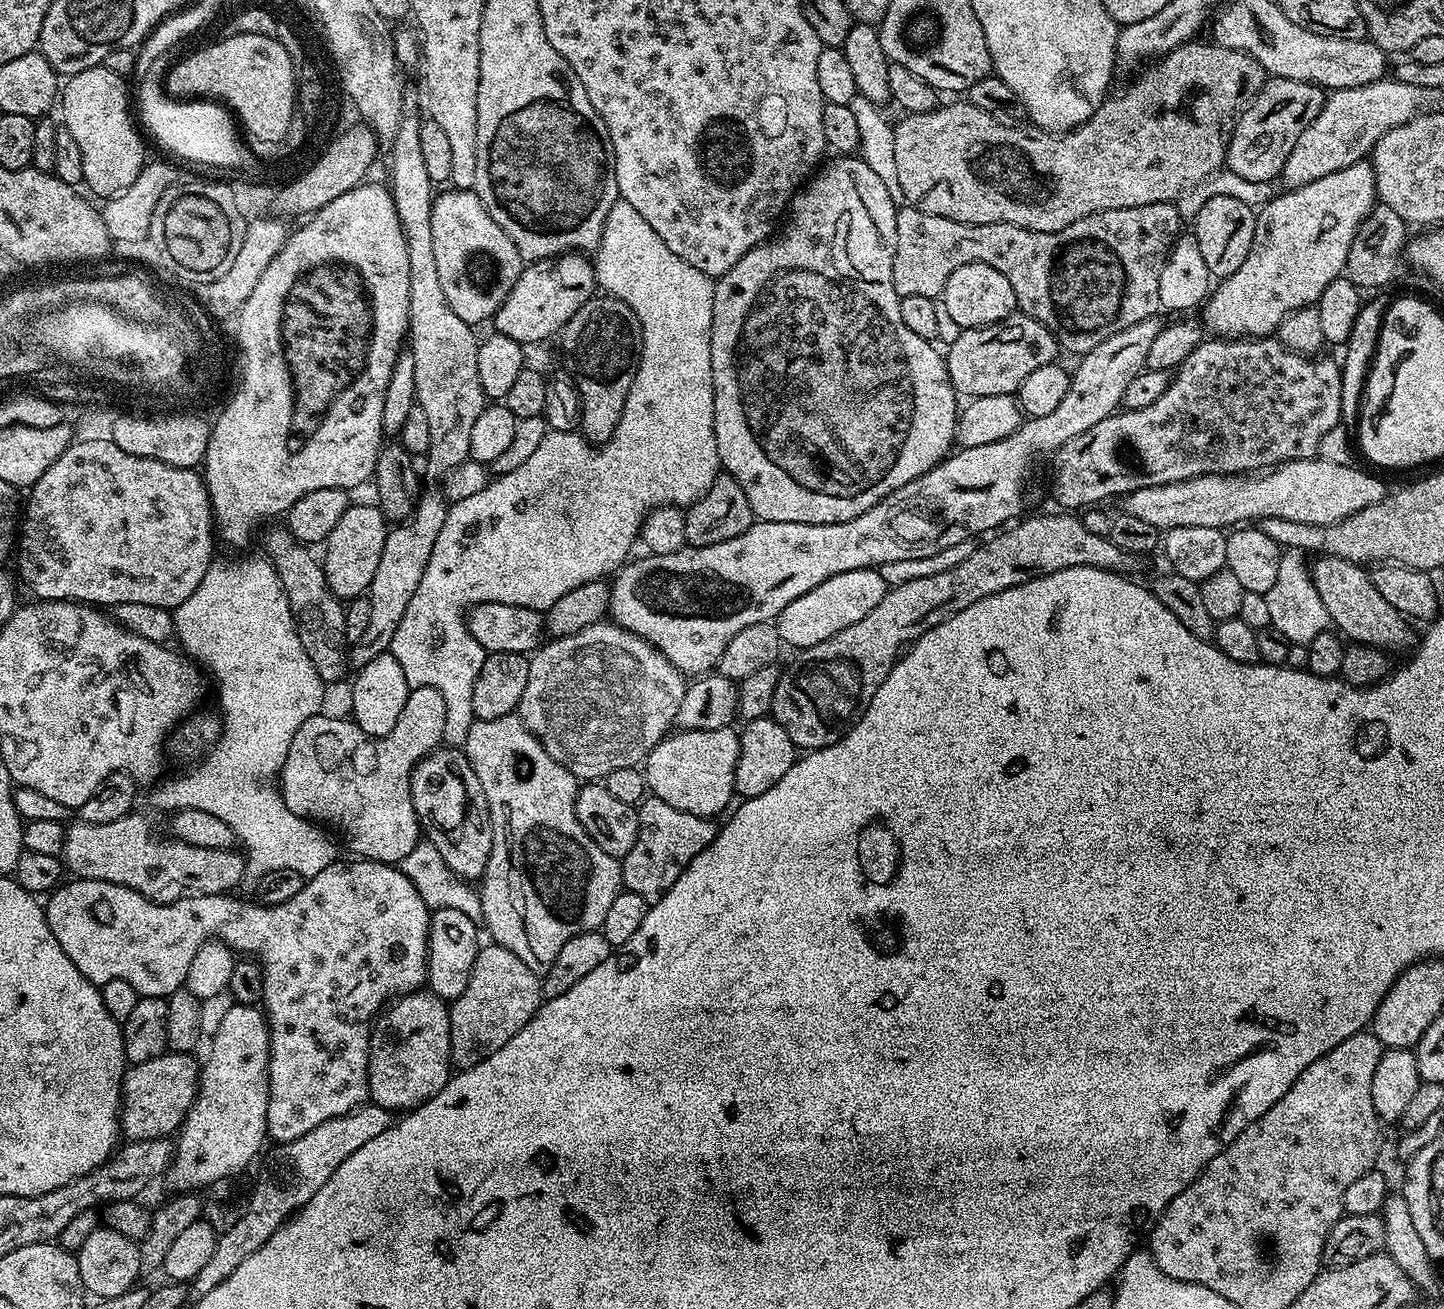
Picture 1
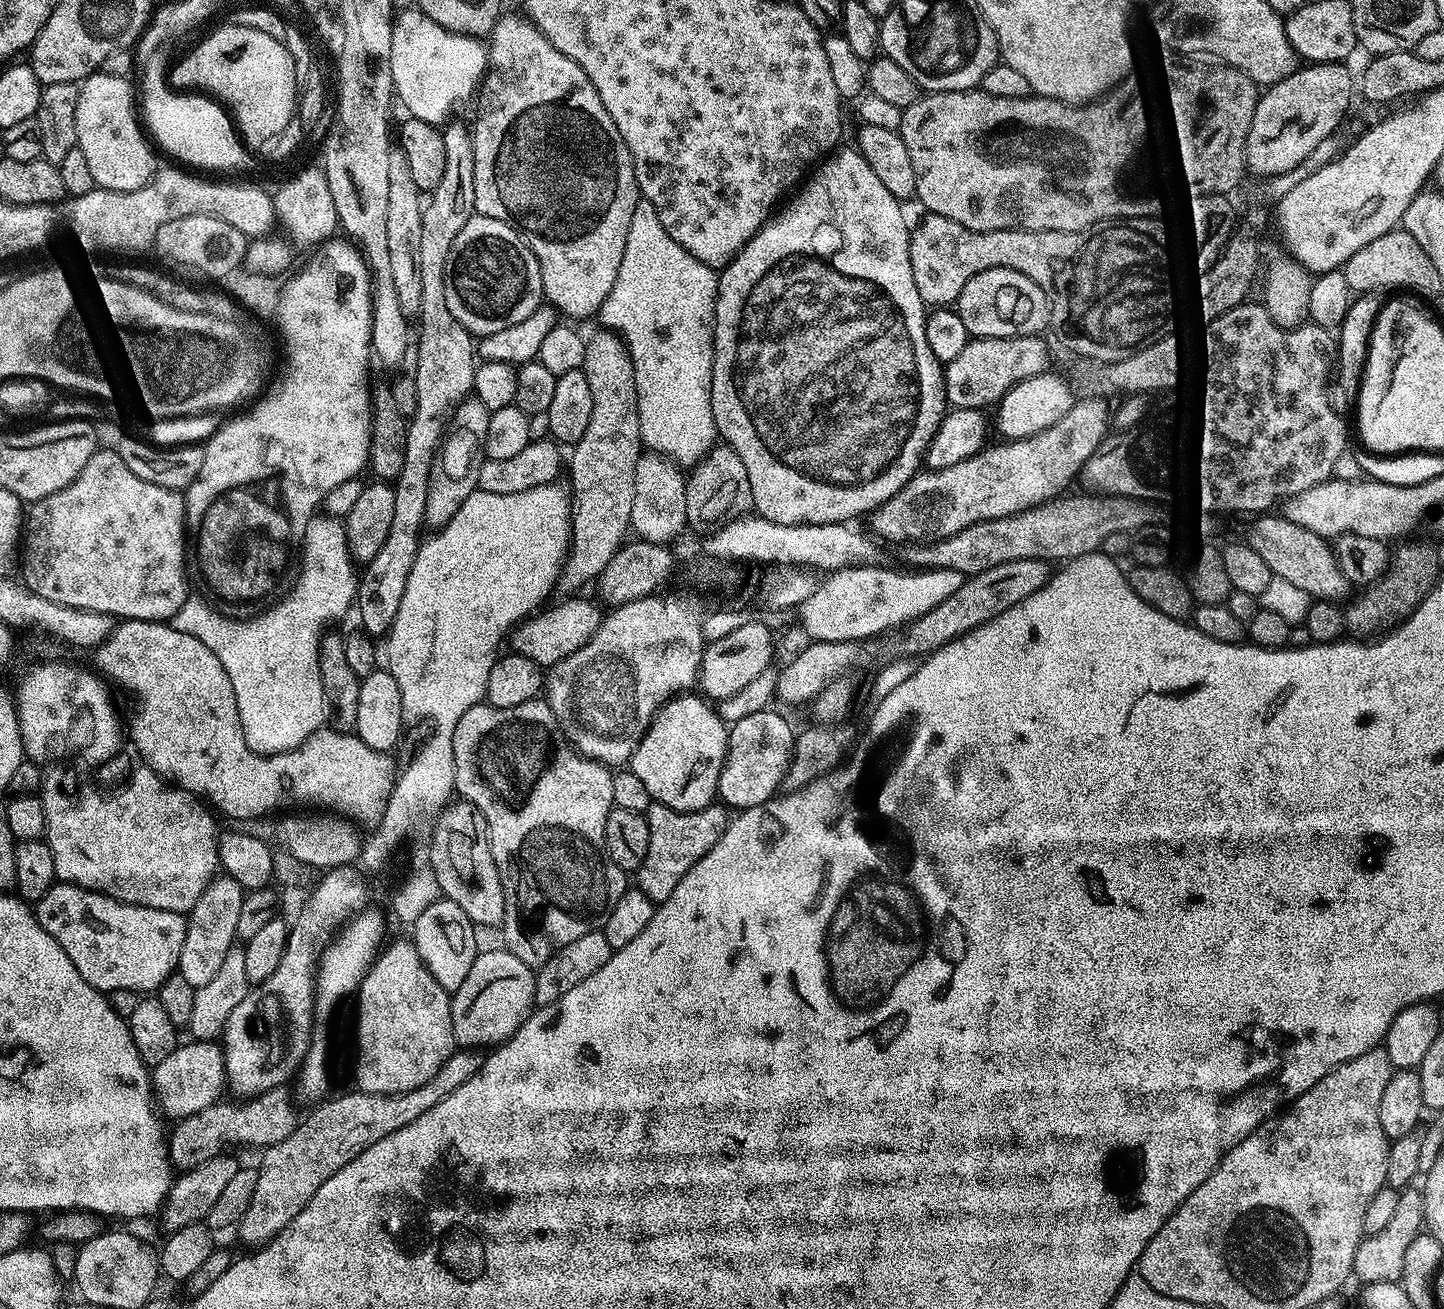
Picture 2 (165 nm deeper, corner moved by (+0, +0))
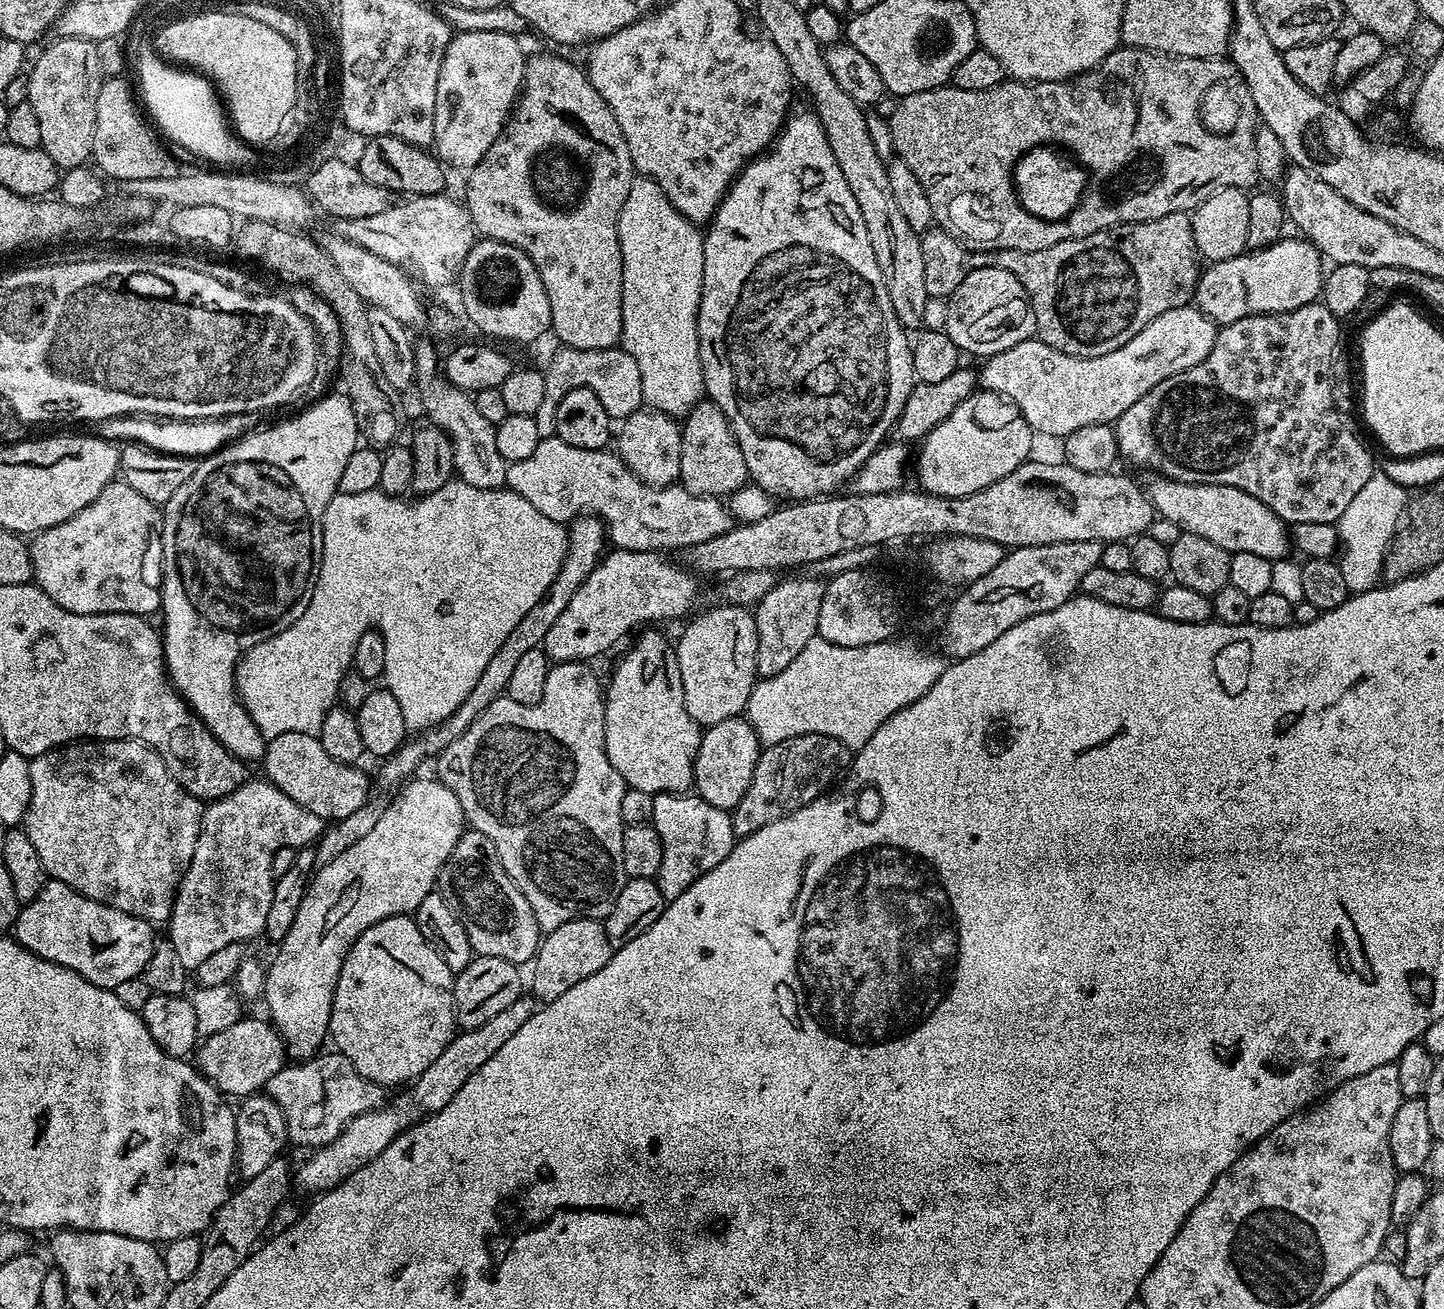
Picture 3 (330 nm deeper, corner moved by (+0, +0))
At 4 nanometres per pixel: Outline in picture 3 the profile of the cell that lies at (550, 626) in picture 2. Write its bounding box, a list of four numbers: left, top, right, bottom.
[542,548,697,664]

